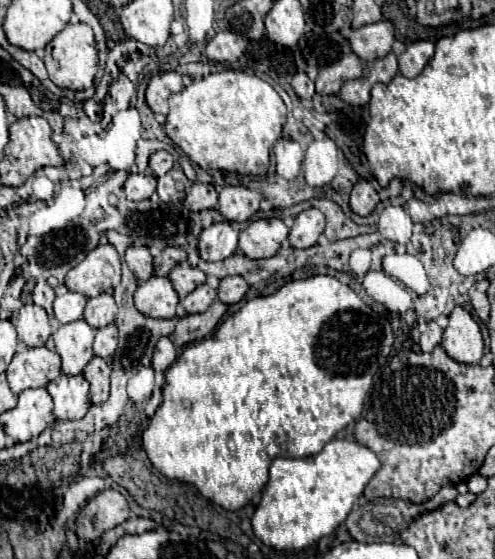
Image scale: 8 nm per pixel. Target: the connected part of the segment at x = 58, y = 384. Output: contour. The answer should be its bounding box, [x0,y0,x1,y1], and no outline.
[47,374,89,420]

